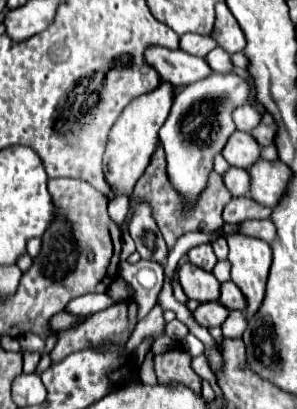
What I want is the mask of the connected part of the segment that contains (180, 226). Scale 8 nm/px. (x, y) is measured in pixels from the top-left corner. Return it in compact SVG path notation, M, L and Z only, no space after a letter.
M162 145L156 147L152 159L150 159L150 165L146 167L144 175L138 179L136 187L134 187L134 193L132 195L140 195L142 199L148 199L148 203L152 203L152 211L154 211L154 219L156 219L156 225L158 229L162 231L164 235L164 241L168 245L168 251L174 247L174 243L178 241L180 235L184 233L190 233L190 231L204 231L204 233L212 233L216 229L220 229L224 225L222 221L222 209L224 205L232 199L232 195L228 195L228 189L224 187L220 175L216 171L210 171L208 175L208 183L204 187L204 191L200 193L198 201L186 209L184 203L180 201L180 207L178 207L178 197L180 193L172 187L168 175L166 175L166 159L164 159L164 149Z

